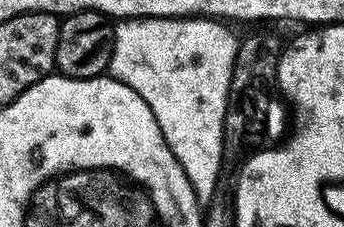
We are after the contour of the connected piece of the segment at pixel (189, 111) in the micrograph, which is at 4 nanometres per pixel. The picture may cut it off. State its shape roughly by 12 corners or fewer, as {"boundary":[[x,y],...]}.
{"boundary":[[118,19],[108,75],[151,106],[197,203],[218,193],[239,43]]}

